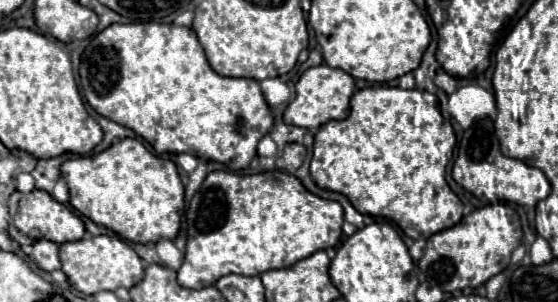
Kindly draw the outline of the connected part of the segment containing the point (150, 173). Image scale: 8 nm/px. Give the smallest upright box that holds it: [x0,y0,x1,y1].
[60,138,184,244]

